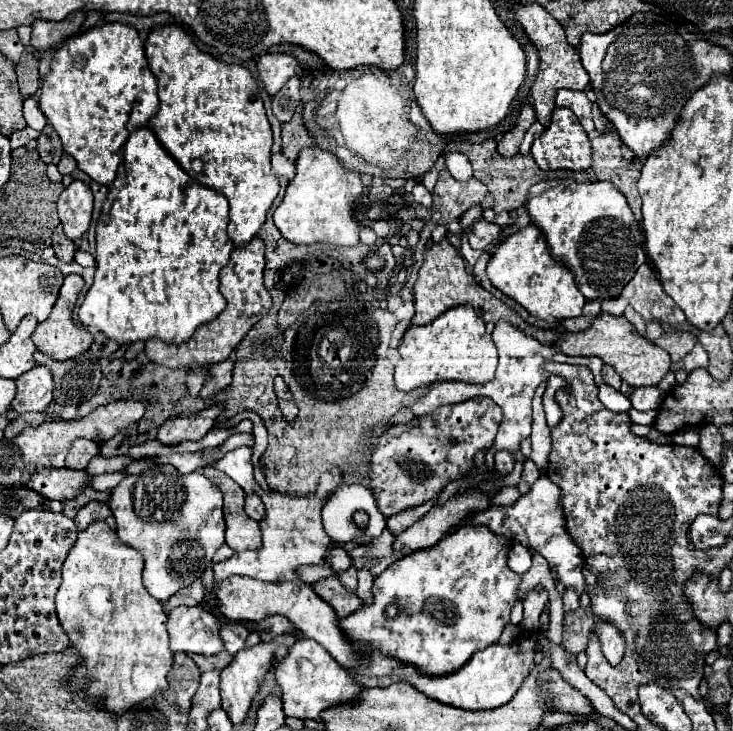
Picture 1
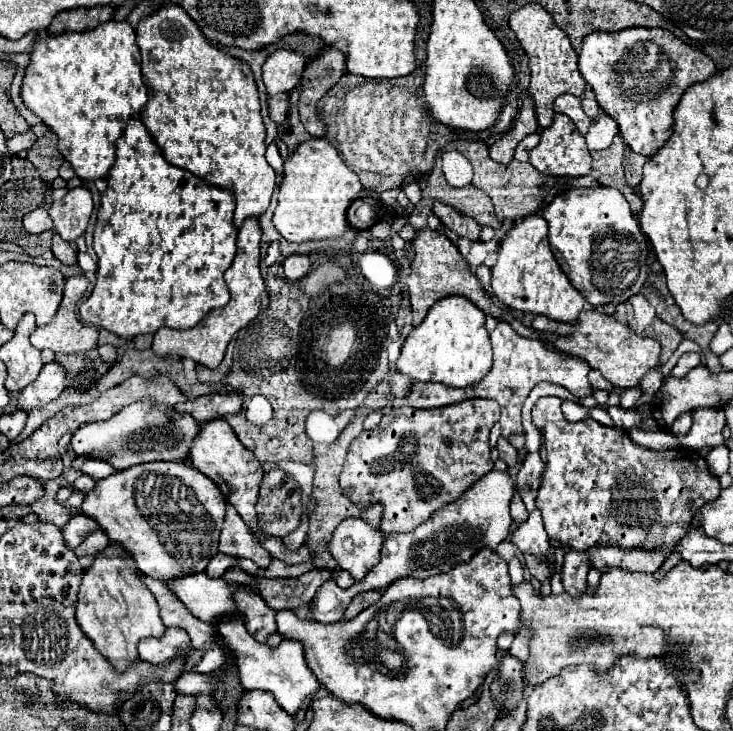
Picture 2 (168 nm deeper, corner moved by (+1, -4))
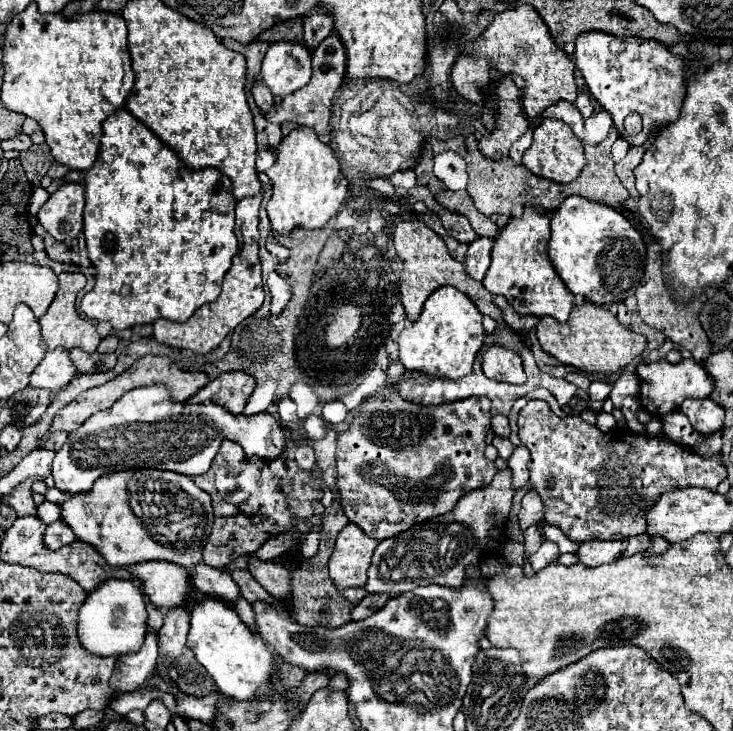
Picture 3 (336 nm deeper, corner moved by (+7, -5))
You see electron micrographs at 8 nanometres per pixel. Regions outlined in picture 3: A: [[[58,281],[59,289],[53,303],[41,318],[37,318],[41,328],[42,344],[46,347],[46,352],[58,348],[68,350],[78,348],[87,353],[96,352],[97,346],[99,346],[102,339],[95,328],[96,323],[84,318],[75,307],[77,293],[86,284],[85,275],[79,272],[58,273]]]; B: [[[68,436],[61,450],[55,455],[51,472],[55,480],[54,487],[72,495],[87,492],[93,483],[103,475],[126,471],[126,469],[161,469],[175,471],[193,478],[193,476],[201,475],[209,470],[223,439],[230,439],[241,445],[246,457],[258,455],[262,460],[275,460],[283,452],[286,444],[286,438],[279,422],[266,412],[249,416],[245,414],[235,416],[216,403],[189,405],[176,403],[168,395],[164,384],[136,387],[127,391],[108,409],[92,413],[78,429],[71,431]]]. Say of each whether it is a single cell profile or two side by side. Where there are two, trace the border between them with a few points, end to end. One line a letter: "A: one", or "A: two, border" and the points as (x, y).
A: one
B: one

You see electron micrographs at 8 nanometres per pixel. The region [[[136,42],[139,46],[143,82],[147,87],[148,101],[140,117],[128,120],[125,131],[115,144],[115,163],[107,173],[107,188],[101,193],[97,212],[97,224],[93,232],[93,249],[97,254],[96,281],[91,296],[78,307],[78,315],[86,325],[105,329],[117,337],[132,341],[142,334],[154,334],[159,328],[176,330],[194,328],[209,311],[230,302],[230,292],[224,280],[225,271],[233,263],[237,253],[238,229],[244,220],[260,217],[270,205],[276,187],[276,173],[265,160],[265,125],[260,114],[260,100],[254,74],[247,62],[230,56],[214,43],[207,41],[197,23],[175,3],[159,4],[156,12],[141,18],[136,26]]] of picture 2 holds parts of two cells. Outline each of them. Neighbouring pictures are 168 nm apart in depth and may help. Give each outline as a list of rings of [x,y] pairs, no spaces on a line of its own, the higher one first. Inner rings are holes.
[[[175,3],[159,4],[156,12],[141,18],[136,26],[136,42],[148,94],[140,118],[150,136],[161,147],[165,160],[195,174],[210,186],[233,192],[236,201],[234,224],[237,229],[244,224],[245,219],[260,217],[270,205],[276,187],[276,173],[265,160],[265,125],[260,114],[258,89],[249,64],[207,41],[197,23]]]
[[[133,117],[128,120],[125,131],[120,138],[117,138],[115,148],[115,163],[113,163],[106,176],[107,188],[101,193],[101,204],[98,208],[99,212],[97,212],[97,224],[95,224],[95,231],[93,232],[92,247],[95,249],[98,259],[96,262],[95,287],[90,294],[91,296],[78,307],[78,315],[86,325],[105,329],[113,333],[113,335],[121,336],[121,338],[126,338],[129,341],[142,334],[154,334],[162,327],[176,330],[194,328],[209,311],[226,306],[230,302],[230,292],[224,280],[224,274],[233,263],[237,253],[238,229],[234,224],[236,201],[233,192],[226,190],[226,188],[210,186],[201,178],[197,178],[195,174],[169,164],[163,156],[161,147],[156,144],[153,136],[150,136],[148,128],[140,117]]]

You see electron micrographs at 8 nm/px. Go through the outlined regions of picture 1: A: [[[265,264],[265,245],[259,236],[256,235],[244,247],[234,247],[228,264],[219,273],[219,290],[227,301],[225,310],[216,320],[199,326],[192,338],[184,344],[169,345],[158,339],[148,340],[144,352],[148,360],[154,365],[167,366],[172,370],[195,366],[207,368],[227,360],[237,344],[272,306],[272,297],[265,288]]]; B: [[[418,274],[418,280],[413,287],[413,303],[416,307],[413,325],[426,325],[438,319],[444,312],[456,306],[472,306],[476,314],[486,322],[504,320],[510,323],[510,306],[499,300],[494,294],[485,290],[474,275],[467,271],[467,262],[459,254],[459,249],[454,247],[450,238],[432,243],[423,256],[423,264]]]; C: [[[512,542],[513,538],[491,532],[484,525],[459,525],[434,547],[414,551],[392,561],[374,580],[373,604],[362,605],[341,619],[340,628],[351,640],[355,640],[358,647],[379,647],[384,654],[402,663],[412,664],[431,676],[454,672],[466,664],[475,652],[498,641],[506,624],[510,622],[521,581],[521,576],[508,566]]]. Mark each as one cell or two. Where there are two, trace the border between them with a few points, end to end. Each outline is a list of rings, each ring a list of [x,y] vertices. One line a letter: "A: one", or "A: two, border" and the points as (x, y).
A: one
B: one
C: one

